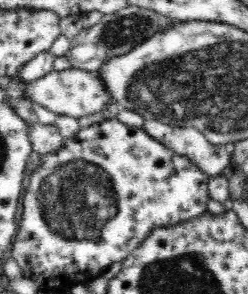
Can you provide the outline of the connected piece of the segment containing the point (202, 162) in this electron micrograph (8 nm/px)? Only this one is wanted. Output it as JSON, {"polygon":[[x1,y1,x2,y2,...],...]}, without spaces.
{"polygon":[[144,119,140,129,161,142,177,155,185,156,206,177,213,179,229,167,232,156,224,145,212,144,199,130,192,127,175,127,158,119]]}

